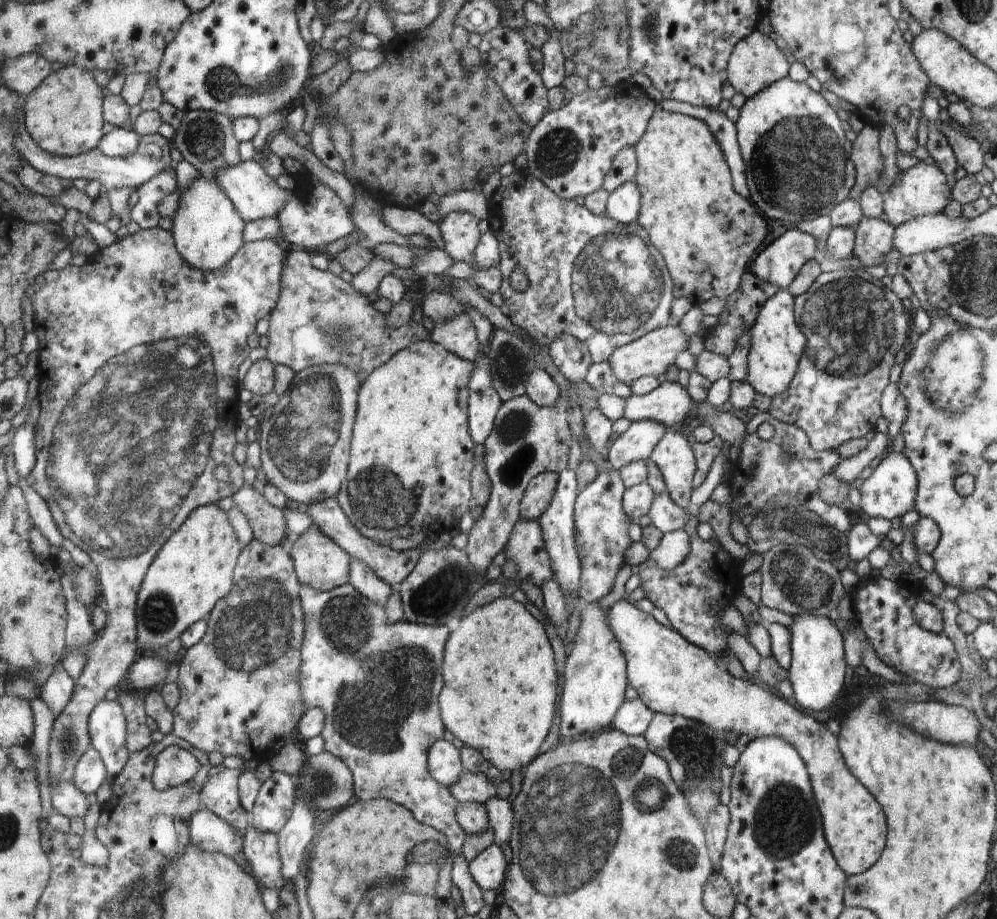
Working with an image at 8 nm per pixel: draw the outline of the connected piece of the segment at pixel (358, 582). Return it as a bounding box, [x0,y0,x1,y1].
[347,557,392,606]

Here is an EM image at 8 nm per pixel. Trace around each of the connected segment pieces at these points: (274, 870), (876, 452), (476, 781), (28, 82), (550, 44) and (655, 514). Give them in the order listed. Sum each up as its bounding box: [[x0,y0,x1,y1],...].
[[243,825,286,888],[830,432,888,484],[448,771,498,804],[4,53,54,97],[540,29,564,90],[648,491,688,533]]

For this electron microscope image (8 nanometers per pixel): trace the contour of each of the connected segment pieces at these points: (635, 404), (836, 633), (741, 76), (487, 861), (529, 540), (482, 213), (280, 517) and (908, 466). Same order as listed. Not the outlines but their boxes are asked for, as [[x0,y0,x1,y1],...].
[[624,381,692,430],[787,615,844,710],[728,29,788,98],[469,843,506,890],[505,519,553,586],[435,189,489,220],[233,485,287,545],[859,451,919,520]]

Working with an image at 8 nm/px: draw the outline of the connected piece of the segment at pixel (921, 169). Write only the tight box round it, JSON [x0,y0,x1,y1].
[882,161,952,227]

